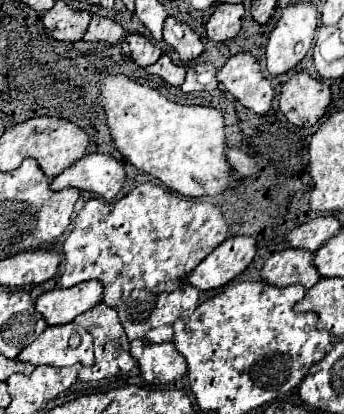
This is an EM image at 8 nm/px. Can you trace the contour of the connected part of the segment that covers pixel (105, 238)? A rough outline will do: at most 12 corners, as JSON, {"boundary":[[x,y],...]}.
{"boundary":[[146,182],[92,198],[60,284],[108,306],[172,292],[226,236],[218,206]]}

